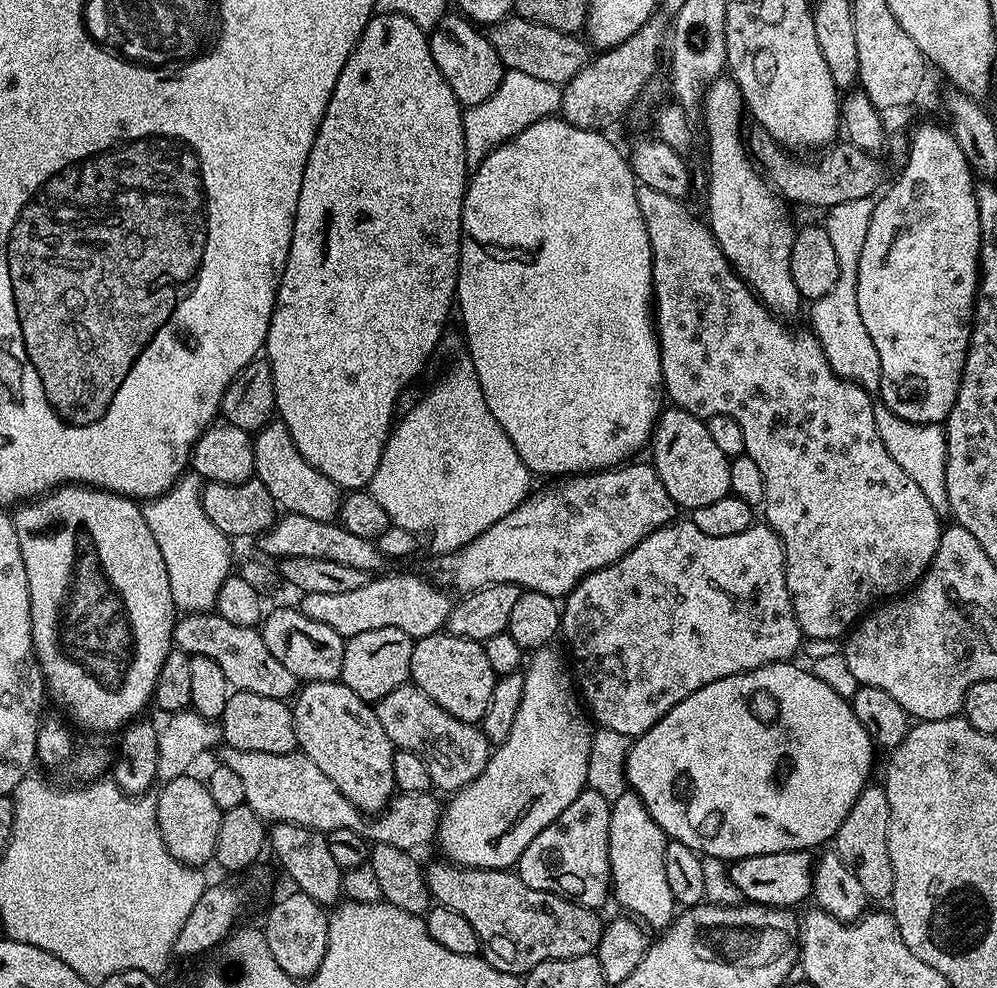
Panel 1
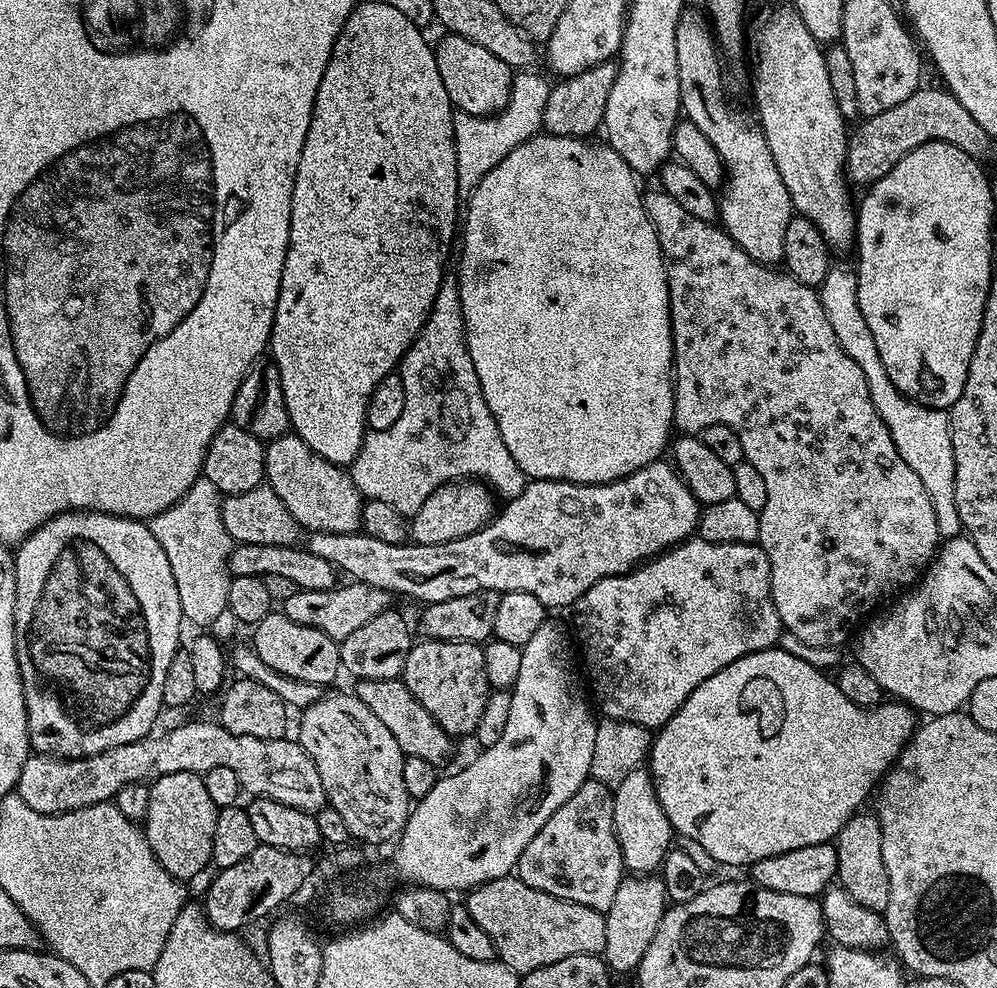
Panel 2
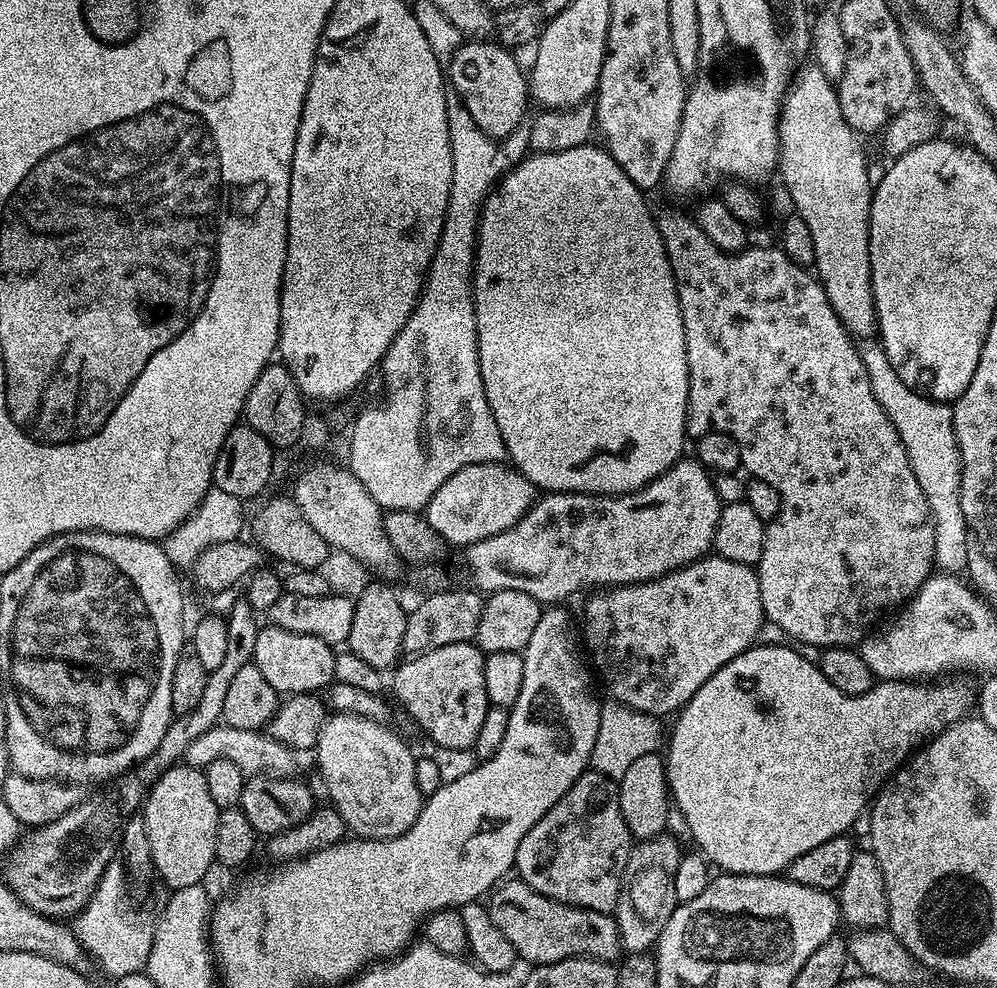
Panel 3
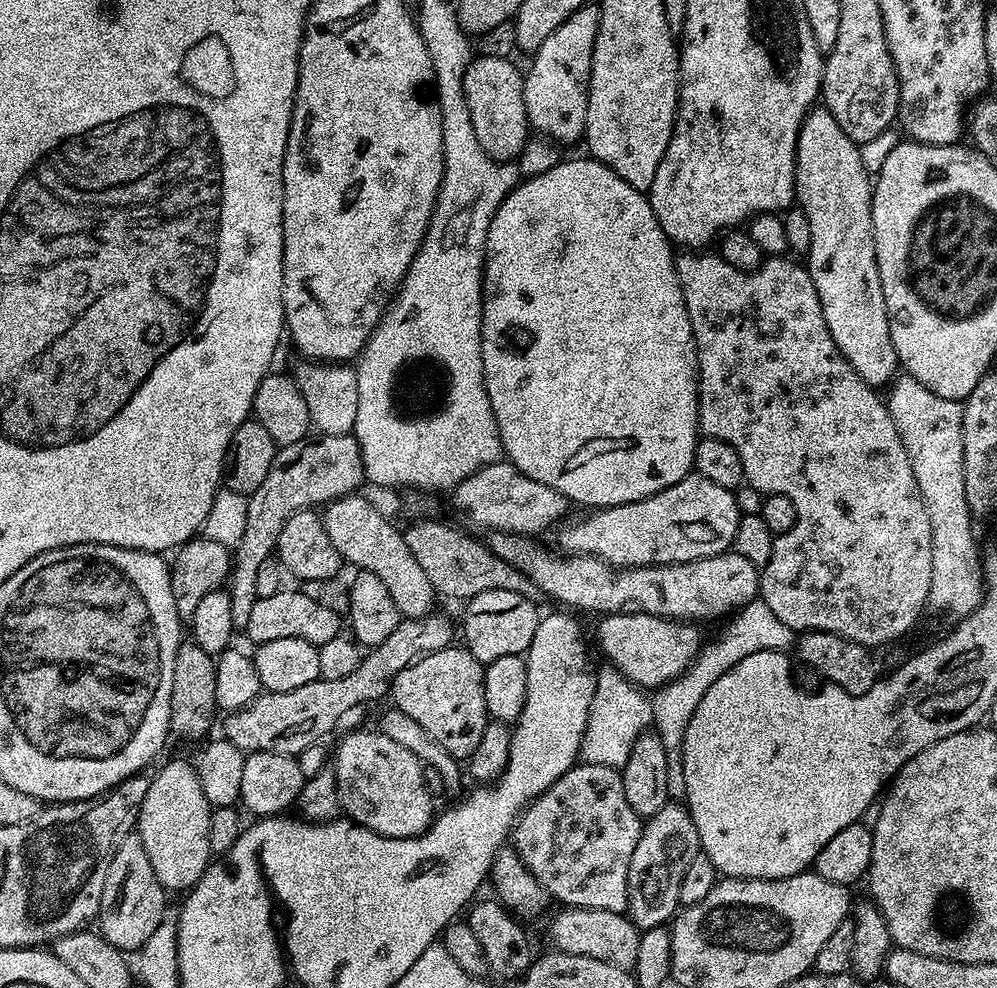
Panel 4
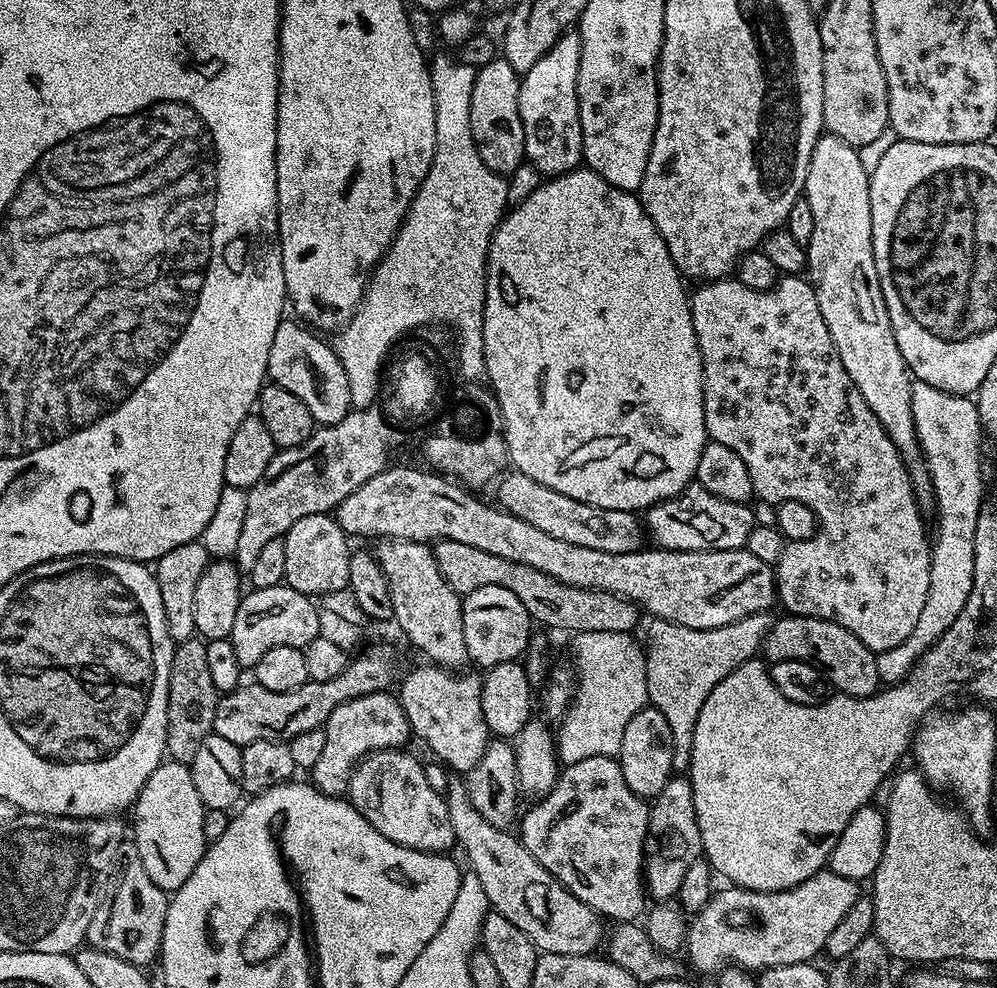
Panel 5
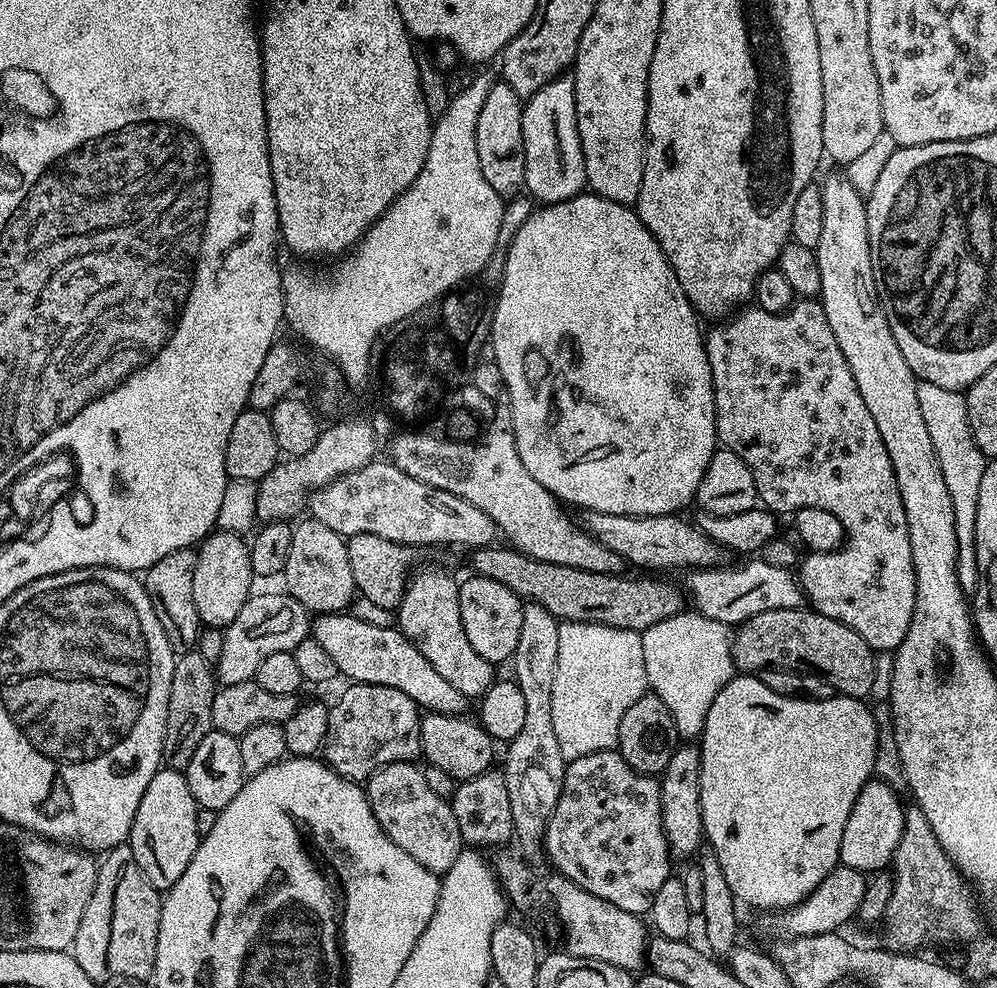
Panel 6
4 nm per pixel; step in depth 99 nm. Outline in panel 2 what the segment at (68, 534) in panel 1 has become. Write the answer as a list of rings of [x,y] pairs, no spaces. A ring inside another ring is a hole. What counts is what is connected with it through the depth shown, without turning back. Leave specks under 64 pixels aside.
[[[77,510],[75,512],[64,512],[60,516],[55,516],[46,521],[38,530],[34,530],[21,540],[14,552],[16,561],[16,597],[14,598],[14,634],[16,635],[16,657],[20,667],[20,677],[24,683],[24,701],[26,702],[26,714],[28,715],[28,742],[37,753],[45,756],[59,756],[61,760],[71,760],[77,756],[93,756],[102,754],[114,746],[126,746],[130,742],[138,742],[143,736],[149,735],[152,728],[159,718],[160,712],[164,708],[164,699],[162,698],[162,686],[166,682],[166,670],[170,666],[170,658],[181,647],[180,644],[180,624],[182,617],[180,614],[180,603],[178,602],[178,582],[174,582],[174,573],[170,571],[170,562],[166,559],[166,553],[162,546],[158,546],[158,538],[150,534],[147,523],[142,520],[132,520],[129,516],[111,516],[109,512],[98,512],[95,510]]]

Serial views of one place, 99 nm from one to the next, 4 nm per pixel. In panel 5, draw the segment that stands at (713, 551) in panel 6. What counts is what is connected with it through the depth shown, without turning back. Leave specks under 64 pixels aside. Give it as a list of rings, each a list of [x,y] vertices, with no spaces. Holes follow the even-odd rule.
[[[515,470],[501,476],[495,488],[494,500],[499,507],[561,542],[590,546],[590,550],[607,550],[610,554],[638,552],[645,547],[646,528],[635,512],[606,510],[590,502],[578,502],[578,498],[566,498],[566,494],[558,494],[558,490],[550,490],[550,486],[542,486],[542,482],[534,482],[534,478]]]

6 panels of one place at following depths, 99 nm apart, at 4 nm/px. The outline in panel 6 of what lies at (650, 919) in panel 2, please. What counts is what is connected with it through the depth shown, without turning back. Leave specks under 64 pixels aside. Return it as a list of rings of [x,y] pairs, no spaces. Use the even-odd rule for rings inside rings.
[[[684,742],[679,745],[674,754],[674,758],[670,758],[670,762],[666,762],[662,775],[659,777],[660,782],[660,797],[662,798],[662,826],[664,827],[664,833],[666,834],[666,842],[668,843],[668,854],[673,861],[676,860],[688,860],[697,855],[702,847],[702,841],[704,840],[704,823],[702,822],[702,802],[700,801],[700,749],[695,743]]]

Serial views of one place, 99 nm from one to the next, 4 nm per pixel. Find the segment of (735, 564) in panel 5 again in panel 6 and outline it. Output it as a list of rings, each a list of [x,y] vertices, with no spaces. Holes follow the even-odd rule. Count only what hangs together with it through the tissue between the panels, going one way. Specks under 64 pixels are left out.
[[[376,458],[361,469],[346,473],[337,480],[312,492],[310,496],[311,519],[330,526],[339,536],[378,534],[390,542],[421,546],[420,544],[461,544],[467,550],[491,545],[497,539],[495,522],[478,506],[470,506],[466,498],[426,486],[418,478],[402,471],[387,459]],[[752,558],[749,564],[736,564],[733,568],[717,566],[698,568],[687,573],[682,580],[691,607],[706,618],[714,618],[729,626],[739,626],[754,618],[754,614],[766,614],[766,610],[799,608],[805,603],[804,589],[789,569],[766,566],[759,558]]]

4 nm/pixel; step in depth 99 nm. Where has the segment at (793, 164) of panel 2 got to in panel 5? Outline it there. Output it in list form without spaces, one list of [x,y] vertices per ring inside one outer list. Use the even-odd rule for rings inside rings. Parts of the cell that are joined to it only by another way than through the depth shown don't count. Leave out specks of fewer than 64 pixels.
[[[821,135],[810,158],[802,197],[810,202],[810,211],[814,213],[814,234],[810,234],[810,242],[806,246],[806,272],[814,281],[818,310],[822,310],[822,318],[826,318],[826,330],[830,330],[830,338],[834,338],[834,346],[838,350],[838,358],[842,358],[842,366],[846,366],[846,374],[854,378],[858,394],[866,398],[866,406],[874,410],[874,418],[878,418],[886,434],[890,434],[902,462],[908,467],[916,501],[921,509],[928,510],[933,507],[934,501],[930,474],[916,437],[914,410],[910,402],[914,380],[907,362],[902,358],[902,350],[898,350],[898,342],[890,326],[890,314],[882,298],[878,270],[874,266],[869,175],[862,166],[857,149],[837,136]]]

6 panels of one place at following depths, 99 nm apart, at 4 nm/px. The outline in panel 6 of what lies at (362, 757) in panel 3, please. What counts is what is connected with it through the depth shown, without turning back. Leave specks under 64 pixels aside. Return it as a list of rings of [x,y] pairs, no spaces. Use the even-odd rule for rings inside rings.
[[[409,762],[377,768],[366,781],[368,801],[374,810],[374,818],[378,818],[378,826],[395,844],[402,846],[414,862],[422,862],[426,870],[443,874],[454,866],[465,843],[460,837],[458,818],[454,818],[451,803],[438,798],[438,794],[426,786],[423,771],[416,766]]]

